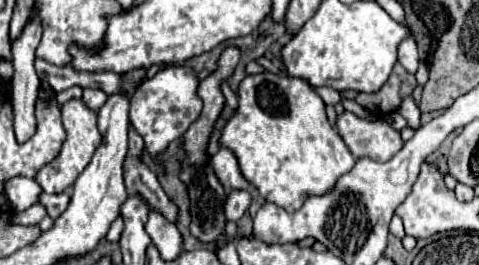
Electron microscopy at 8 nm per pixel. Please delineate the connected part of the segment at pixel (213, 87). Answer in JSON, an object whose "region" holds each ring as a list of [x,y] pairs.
{"region":[[[236,46],[226,48],[222,52],[222,56],[220,56],[218,70],[212,72],[206,80],[200,82],[198,94],[200,94],[200,98],[204,102],[204,110],[202,110],[200,118],[184,134],[184,150],[188,152],[188,158],[182,164],[180,180],[184,184],[188,184],[188,194],[190,194],[190,212],[192,212],[190,232],[198,240],[202,240],[202,242],[218,242],[218,246],[224,246],[224,224],[226,224],[226,218],[224,218],[224,198],[226,198],[226,190],[218,182],[218,178],[216,178],[216,174],[212,170],[212,162],[210,162],[210,156],[206,154],[206,146],[208,146],[214,122],[220,116],[220,112],[224,108],[224,102],[226,102],[222,92],[220,92],[220,82],[224,82],[232,74],[234,66],[238,64],[238,58],[240,58],[240,50]]]}

